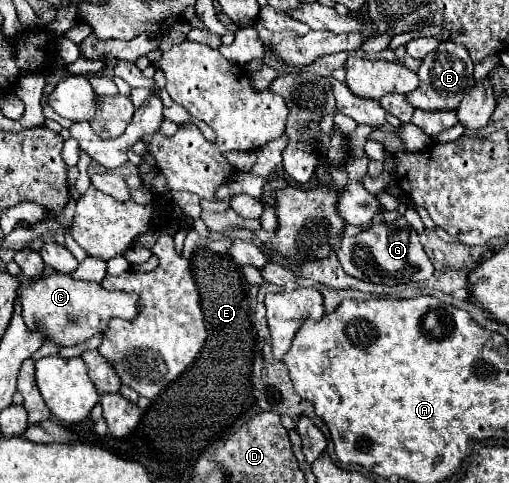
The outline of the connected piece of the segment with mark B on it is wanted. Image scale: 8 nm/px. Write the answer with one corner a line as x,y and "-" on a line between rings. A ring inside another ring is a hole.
440,42
436,52
430,52
418,70
420,86
408,94
408,102
420,110
456,110
460,100
470,92
474,84
474,62
468,50
454,42

